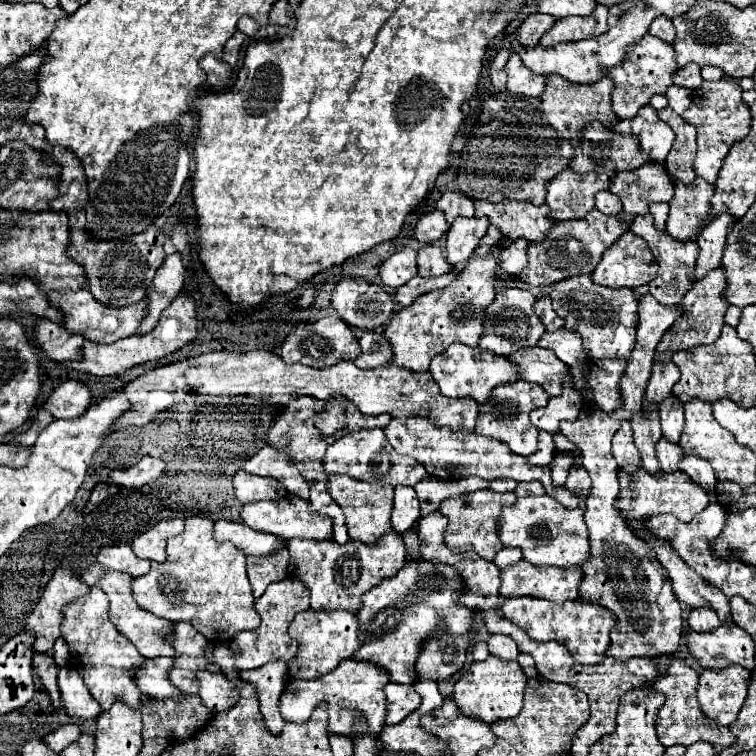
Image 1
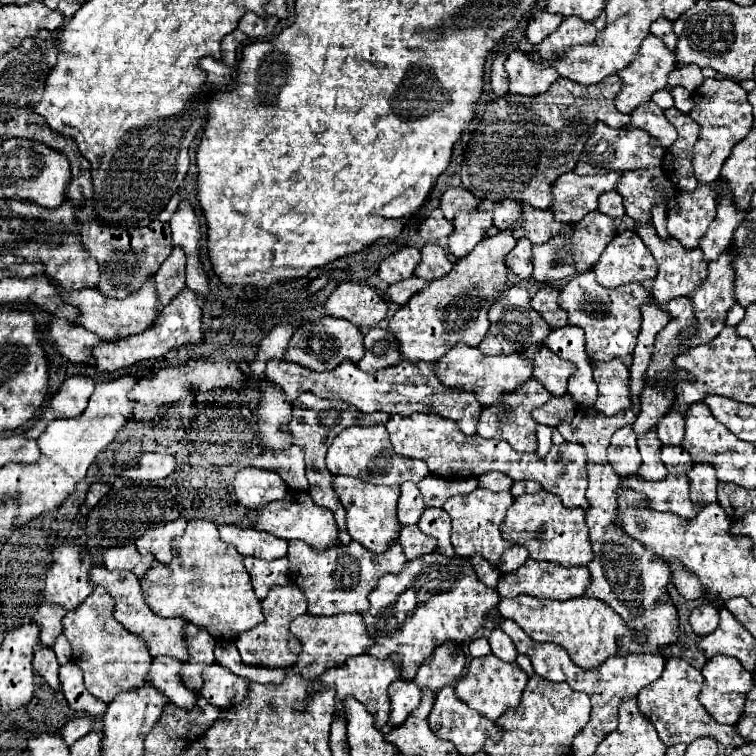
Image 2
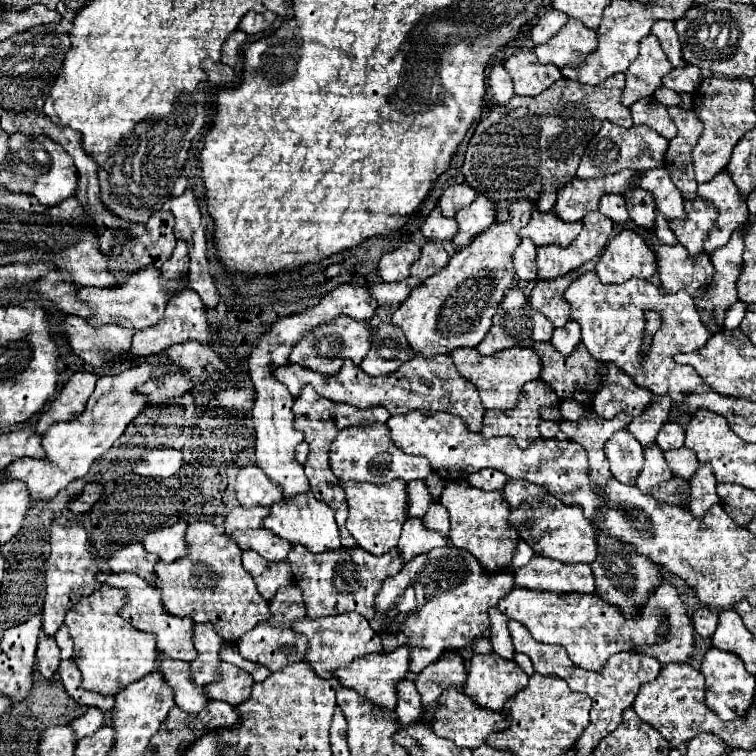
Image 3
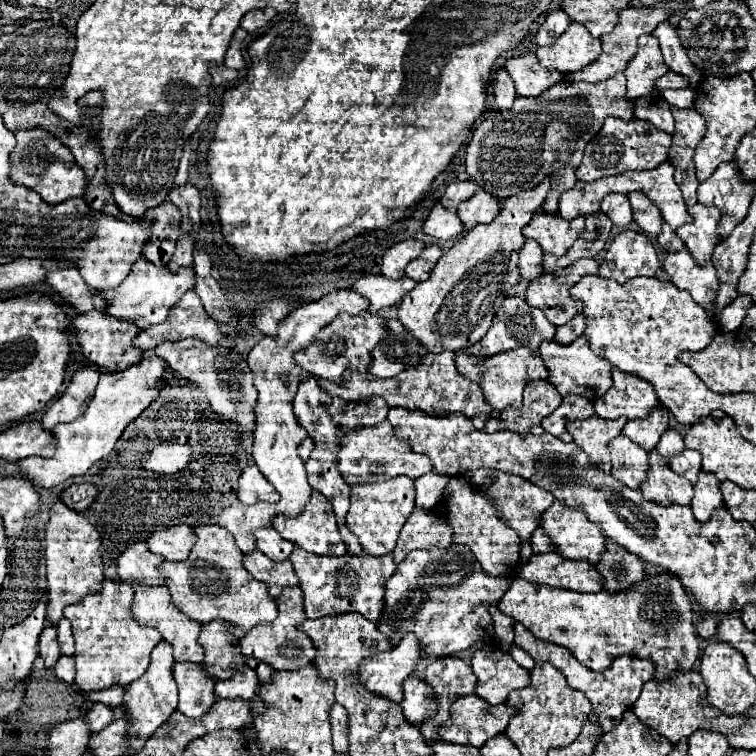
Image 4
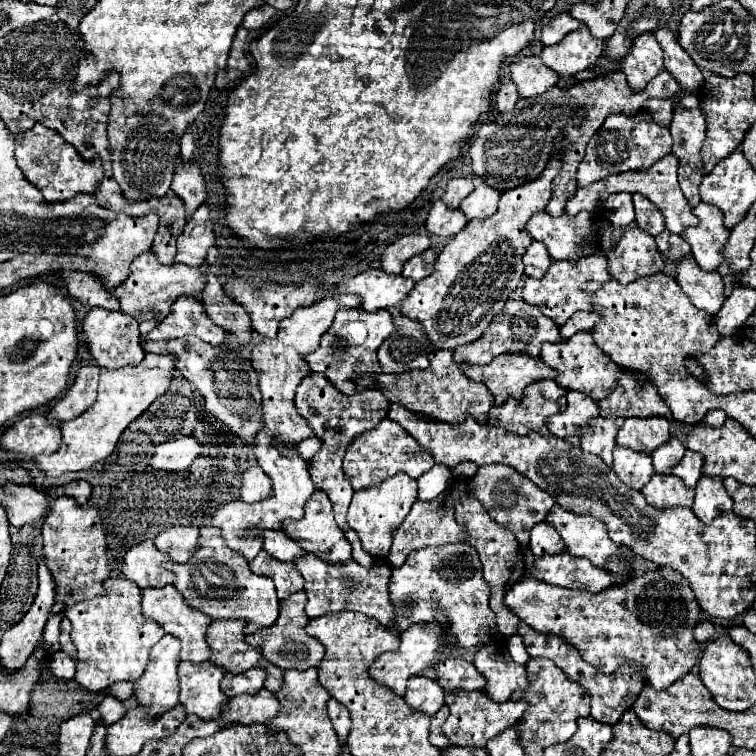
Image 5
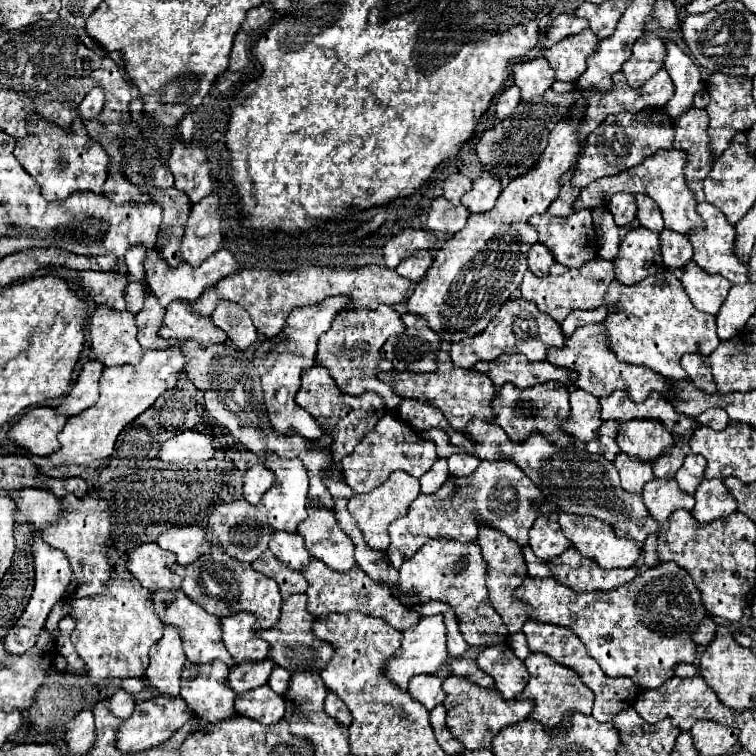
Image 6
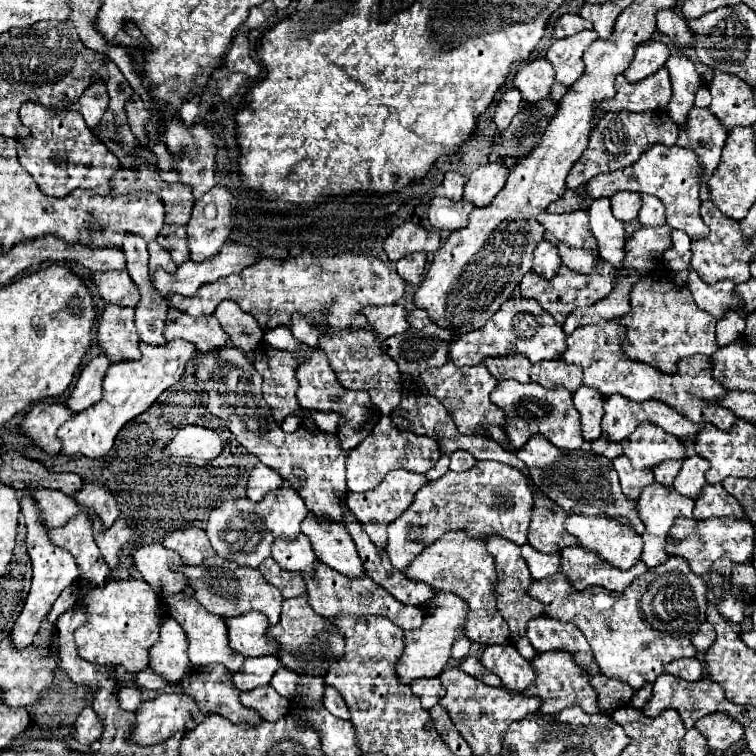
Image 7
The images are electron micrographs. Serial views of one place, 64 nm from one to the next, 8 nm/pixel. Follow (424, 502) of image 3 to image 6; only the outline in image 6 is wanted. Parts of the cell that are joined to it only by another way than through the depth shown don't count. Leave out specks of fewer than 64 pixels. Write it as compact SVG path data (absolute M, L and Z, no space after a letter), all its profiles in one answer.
M436 460L436 464L420 478L420 492L422 494L432 494L436 490L440 490L440 486L444 484L444 480L448 480L450 472L448 472L448 462L446 460Z

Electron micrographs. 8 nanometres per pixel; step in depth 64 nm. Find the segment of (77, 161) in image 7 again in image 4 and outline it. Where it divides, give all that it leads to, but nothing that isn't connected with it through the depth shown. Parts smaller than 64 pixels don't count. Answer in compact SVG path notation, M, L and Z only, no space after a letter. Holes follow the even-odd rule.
M42 128L34 130L20 130L16 132L16 148L12 150L12 182L26 186L30 190L36 190L40 198L44 198L48 204L60 204L68 198L82 196L86 190L86 176L84 170L76 164L70 150L56 140L50 132L44 132ZM40 152L48 152L46 158L40 158Z

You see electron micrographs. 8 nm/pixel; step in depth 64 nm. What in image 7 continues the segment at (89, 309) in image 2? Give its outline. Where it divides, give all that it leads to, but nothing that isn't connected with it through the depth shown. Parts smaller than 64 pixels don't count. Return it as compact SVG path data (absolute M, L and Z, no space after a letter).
M226 242L224 248L220 248L220 252L218 252L214 258L208 258L208 260L204 260L204 262L200 262L200 264L196 264L196 262L192 262L192 260L186 260L182 266L178 266L178 270L176 270L174 274L162 272L162 270L158 268L158 270L154 272L154 276L152 276L152 284L154 284L156 292L160 292L160 296L166 296L166 298L168 298L168 296L180 294L180 296L192 298L192 296L198 292L198 288L200 288L202 284L216 282L216 280L222 278L222 276L238 274L238 272L242 272L246 266L252 266L254 262L256 262L256 258L254 258L250 246Z

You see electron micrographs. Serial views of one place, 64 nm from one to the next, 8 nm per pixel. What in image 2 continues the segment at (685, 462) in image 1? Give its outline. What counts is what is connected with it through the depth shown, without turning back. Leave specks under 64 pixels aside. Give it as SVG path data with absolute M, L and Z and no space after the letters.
M692 462L692 470L688 472L688 478L690 478L690 494L692 494L692 500L696 504L712 504L716 502L716 472L710 464L704 464L704 462Z

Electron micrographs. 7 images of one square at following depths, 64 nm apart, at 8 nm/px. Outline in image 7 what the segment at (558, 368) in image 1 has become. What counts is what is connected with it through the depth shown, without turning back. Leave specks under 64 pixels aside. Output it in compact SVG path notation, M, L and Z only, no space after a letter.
M614 320L576 328L570 336L566 336L568 348L564 350L564 356L560 360L564 360L566 364L582 366L584 372L582 384L596 388L604 396L622 394L634 402L644 402L650 398L662 400L664 404L672 406L686 418L694 422L708 422L718 430L728 430L736 422L736 416L728 408L714 404L716 396L724 396L728 390L722 388L720 382L712 376L712 364L708 356L696 354L690 358L682 358L678 362L678 374L664 374L644 362L634 362L630 358L624 358L620 348L622 338L624 338L624 328Z

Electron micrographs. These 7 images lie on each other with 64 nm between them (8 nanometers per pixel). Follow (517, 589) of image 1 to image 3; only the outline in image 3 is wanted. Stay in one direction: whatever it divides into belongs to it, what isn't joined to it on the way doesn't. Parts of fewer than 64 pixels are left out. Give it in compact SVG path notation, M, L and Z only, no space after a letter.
M532 556L526 566L514 572L514 586L534 592L592 594L594 576L588 564L562 564L552 558Z

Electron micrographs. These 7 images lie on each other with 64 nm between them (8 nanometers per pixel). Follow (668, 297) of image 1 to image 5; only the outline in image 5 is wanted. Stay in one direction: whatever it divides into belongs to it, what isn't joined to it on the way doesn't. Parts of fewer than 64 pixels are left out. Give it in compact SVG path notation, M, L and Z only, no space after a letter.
M692 256L676 262L676 282L700 310L716 314L724 302L724 282L718 272L704 272Z

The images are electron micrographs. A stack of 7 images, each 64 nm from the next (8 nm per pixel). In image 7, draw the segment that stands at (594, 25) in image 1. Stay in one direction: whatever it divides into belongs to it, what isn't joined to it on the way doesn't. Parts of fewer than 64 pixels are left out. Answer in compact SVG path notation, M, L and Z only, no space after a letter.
M584 30L578 32L574 36L556 40L548 52L546 58L552 62L554 70L556 70L556 82L562 82L566 86L574 84L582 72L584 72L584 62L582 62L582 54L586 52L586 48L598 40L594 30Z

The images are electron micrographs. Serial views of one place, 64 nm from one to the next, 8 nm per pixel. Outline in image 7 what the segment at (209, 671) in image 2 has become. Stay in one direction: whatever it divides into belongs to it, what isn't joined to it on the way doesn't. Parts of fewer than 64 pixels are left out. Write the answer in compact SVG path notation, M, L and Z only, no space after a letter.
M262 656L262 658L246 658L242 668L232 674L232 684L240 690L254 690L258 686L270 684L274 672L282 666L276 656Z

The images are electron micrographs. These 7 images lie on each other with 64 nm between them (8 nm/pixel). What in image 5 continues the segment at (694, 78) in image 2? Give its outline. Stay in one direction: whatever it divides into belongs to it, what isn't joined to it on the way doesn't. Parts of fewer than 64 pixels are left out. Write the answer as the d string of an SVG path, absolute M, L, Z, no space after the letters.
M612 72L606 78L594 78L586 82L572 84L570 88L552 86L538 98L518 98L516 108L512 112L500 114L494 122L482 124L470 144L470 160L474 176L480 176L488 186L506 192L512 188L512 168L544 168L548 164L548 156L552 156L552 144L560 138L560 132L568 136L568 148L564 148L564 168L554 180L552 200L548 202L546 212L564 212L564 204L576 192L576 168L584 158L584 150L588 140L596 134L596 130L604 124L608 114L626 114L632 116L650 98L672 98L680 90L676 78L670 72L660 72L644 92L630 92L624 72Z

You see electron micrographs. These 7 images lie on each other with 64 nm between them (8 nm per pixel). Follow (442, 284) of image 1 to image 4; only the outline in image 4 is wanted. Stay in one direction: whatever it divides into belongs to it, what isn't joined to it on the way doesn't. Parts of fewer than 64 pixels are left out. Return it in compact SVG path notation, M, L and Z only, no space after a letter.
M370 274L360 278L352 288L370 300L368 312L376 314L380 308L398 306L414 286L416 282L412 278L388 280L380 274Z

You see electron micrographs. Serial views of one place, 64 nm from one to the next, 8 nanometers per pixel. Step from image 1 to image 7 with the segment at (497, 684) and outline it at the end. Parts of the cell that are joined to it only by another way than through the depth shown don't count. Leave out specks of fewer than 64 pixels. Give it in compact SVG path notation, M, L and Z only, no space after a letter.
M510 642L486 646L480 664L490 672L494 672L500 678L502 688L506 688L512 694L522 692L534 680L530 662L524 660Z

